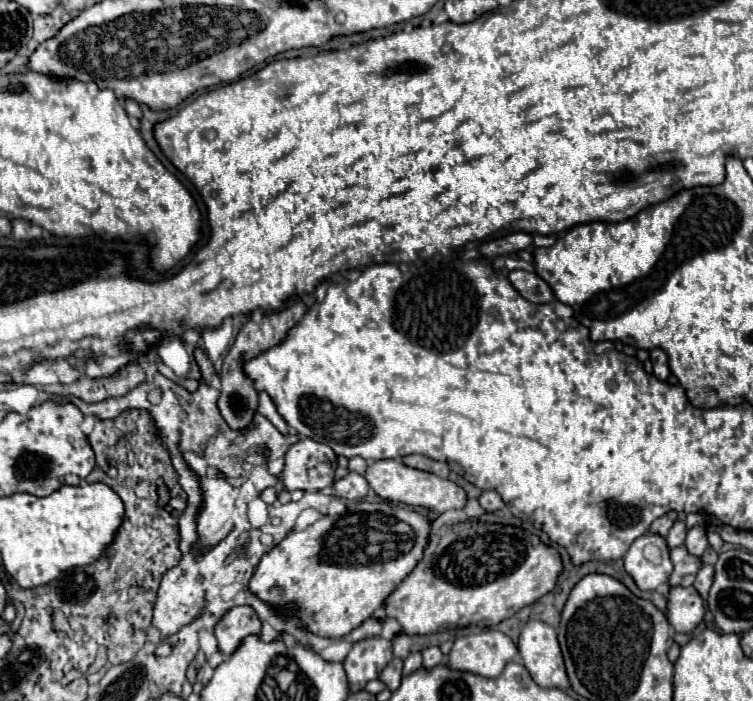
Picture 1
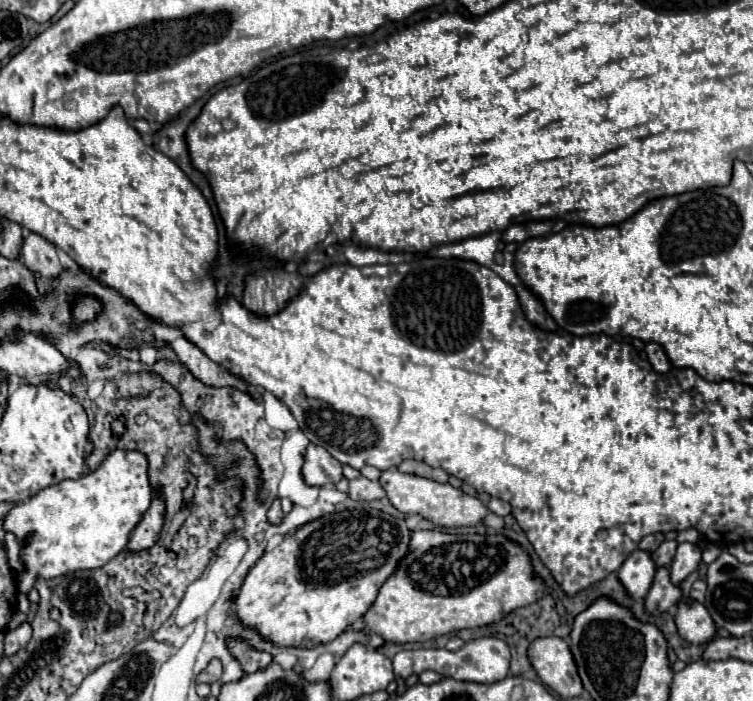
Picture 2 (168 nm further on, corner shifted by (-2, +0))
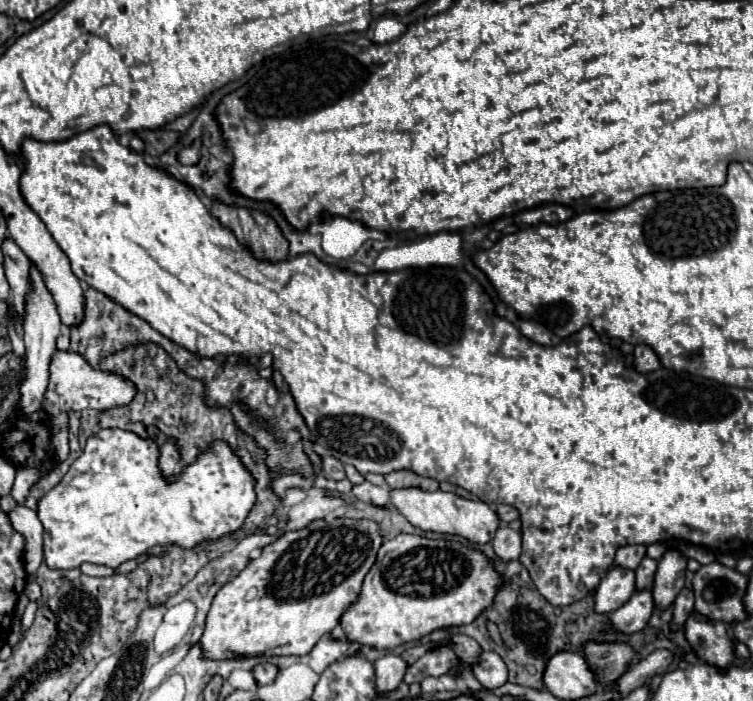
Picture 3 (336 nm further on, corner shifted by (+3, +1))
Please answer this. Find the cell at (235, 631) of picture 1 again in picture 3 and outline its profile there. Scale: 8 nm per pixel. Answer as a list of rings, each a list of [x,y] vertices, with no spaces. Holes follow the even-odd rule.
[[[266,662],[266,664],[258,664],[258,666],[252,670],[252,674],[254,674],[254,678],[256,678],[258,684],[270,684],[270,682],[274,682],[274,678],[276,678],[276,674],[278,674],[278,668],[276,668],[274,664]]]

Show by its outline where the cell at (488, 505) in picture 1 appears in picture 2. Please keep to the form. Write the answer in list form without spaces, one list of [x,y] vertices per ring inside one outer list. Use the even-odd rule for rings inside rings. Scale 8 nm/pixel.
[[[491,499],[489,505],[487,505],[487,509],[491,513],[495,513],[495,515],[501,515],[501,517],[505,517],[505,515],[511,513],[511,505],[507,501],[501,501],[501,499]]]

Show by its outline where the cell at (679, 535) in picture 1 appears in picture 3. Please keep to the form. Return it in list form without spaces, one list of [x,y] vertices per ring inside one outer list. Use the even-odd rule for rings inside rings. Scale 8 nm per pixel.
[[[644,558],[636,570],[636,590],[650,590],[654,582],[654,570],[656,570],[656,560]]]

